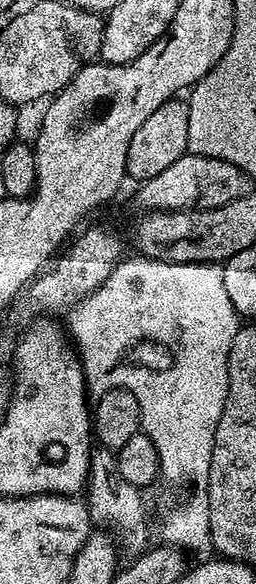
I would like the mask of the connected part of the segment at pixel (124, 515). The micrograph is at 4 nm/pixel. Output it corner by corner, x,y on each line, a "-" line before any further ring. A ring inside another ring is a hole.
99,446
92,451
85,485
87,512
91,515
92,525
96,529
110,530
118,537
118,551
122,555
124,552
127,558
140,556
149,547
145,522
147,504
143,501
143,496
140,489
129,486
129,482
121,478
121,470
117,470
117,455
112,449

